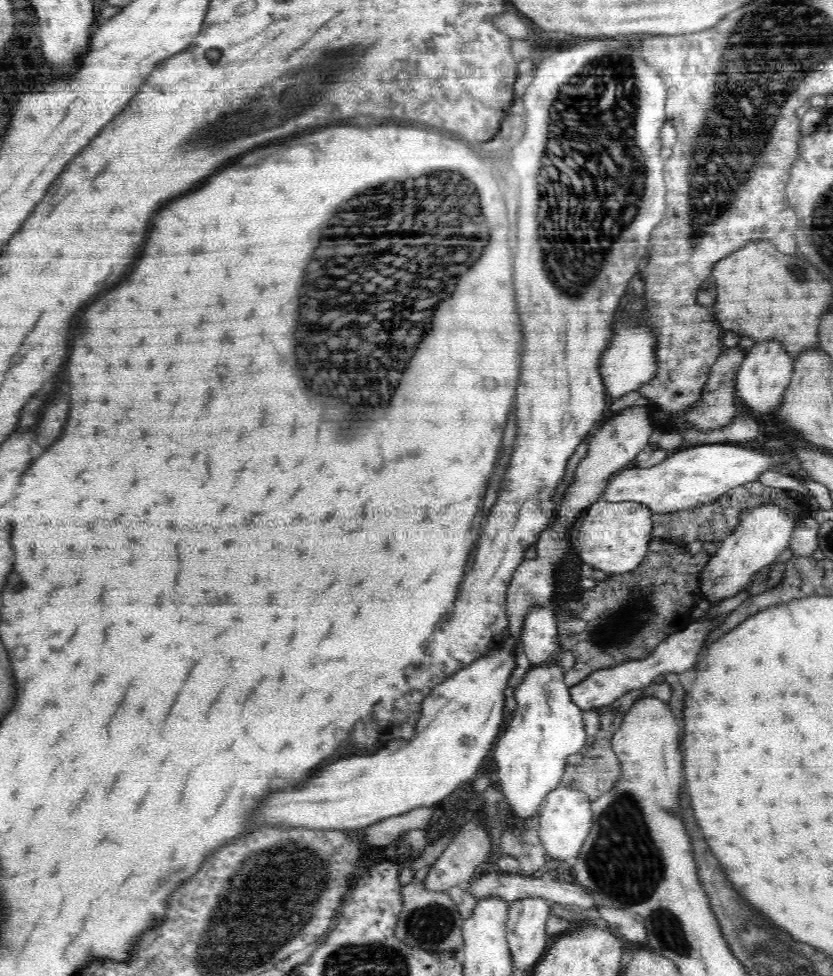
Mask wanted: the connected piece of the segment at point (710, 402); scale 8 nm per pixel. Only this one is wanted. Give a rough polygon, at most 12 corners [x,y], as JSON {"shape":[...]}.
{"shape":[[725,348],[700,400],[671,424],[704,432],[736,416],[736,374],[746,353]]}

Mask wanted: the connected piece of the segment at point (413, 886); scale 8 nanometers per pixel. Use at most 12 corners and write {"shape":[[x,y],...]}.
{"shape":[[421,878],[401,888],[396,941],[430,953],[463,949],[463,918]]}

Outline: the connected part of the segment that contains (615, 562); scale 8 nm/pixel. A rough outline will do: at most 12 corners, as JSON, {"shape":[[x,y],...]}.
{"shape":[[593,502],[578,558],[608,574],[647,556],[651,510]]}

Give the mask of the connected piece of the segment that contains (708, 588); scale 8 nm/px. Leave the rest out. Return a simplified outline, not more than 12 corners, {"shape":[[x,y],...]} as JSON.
{"shape":[[780,505],[742,511],[700,572],[712,604],[788,554],[802,519]]}

